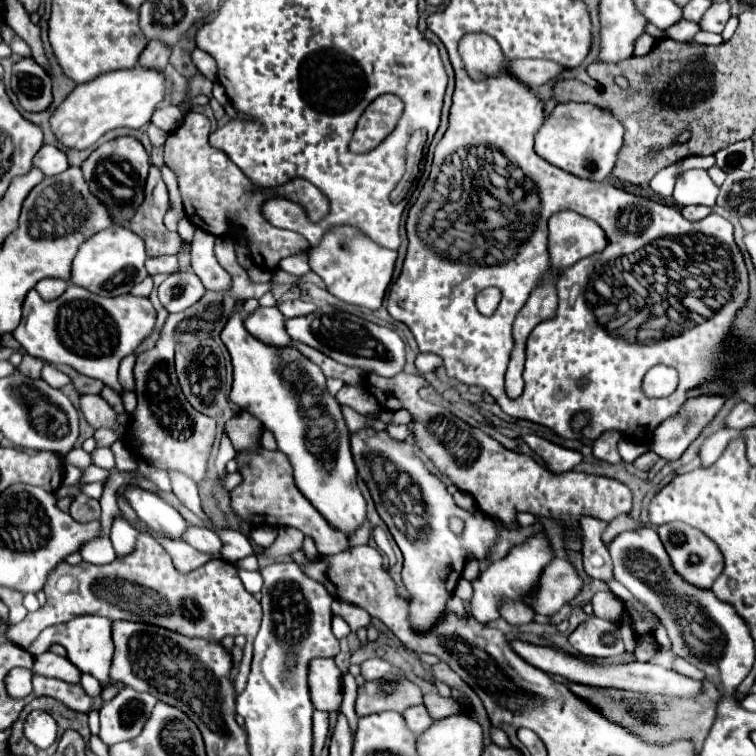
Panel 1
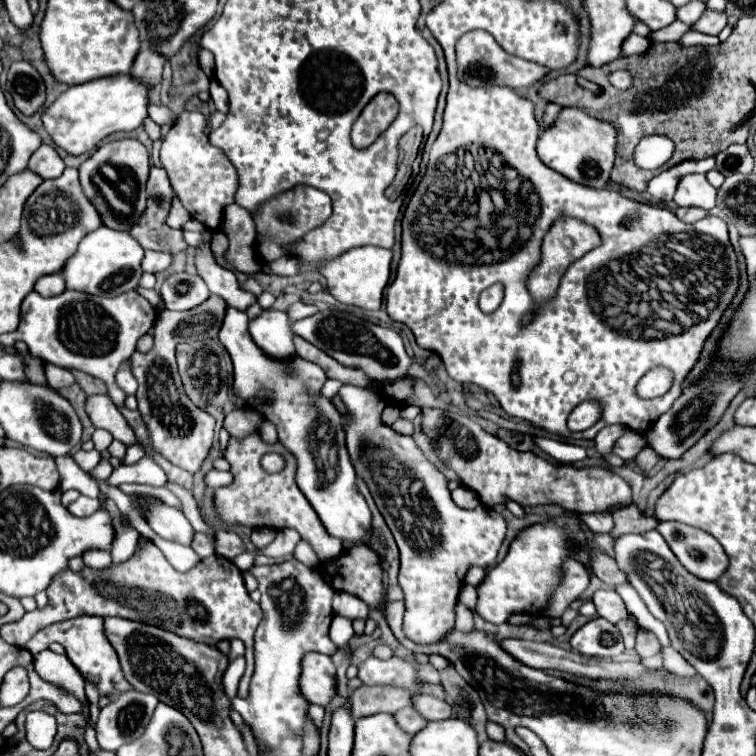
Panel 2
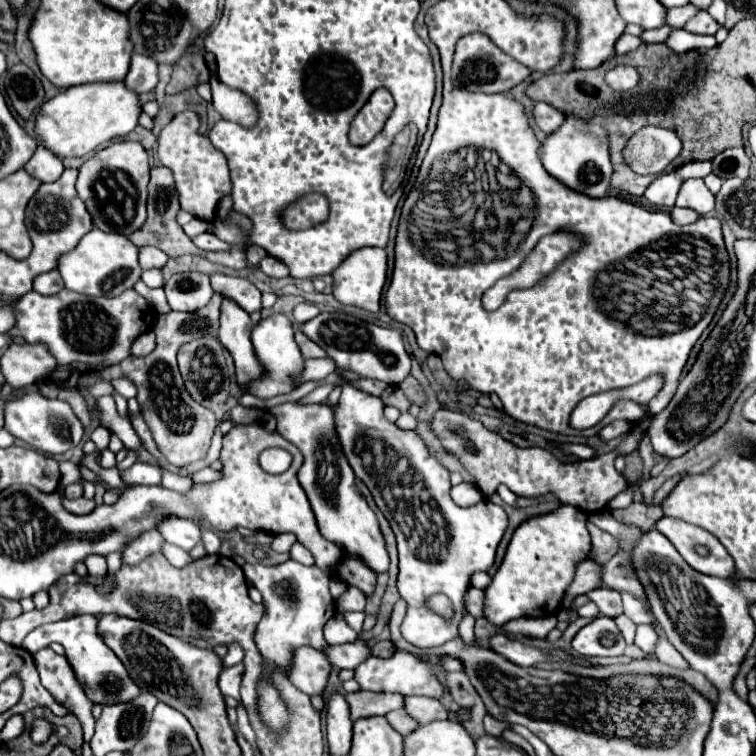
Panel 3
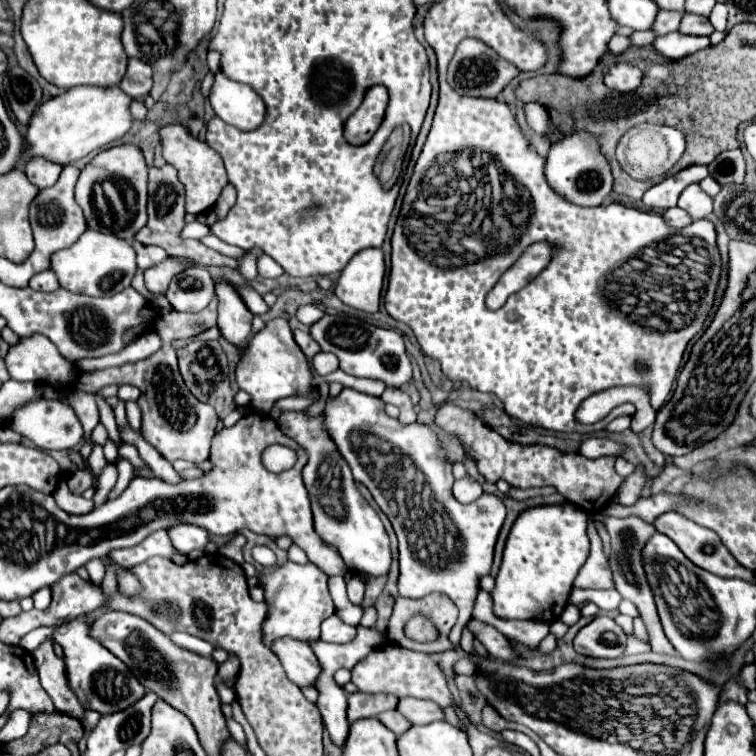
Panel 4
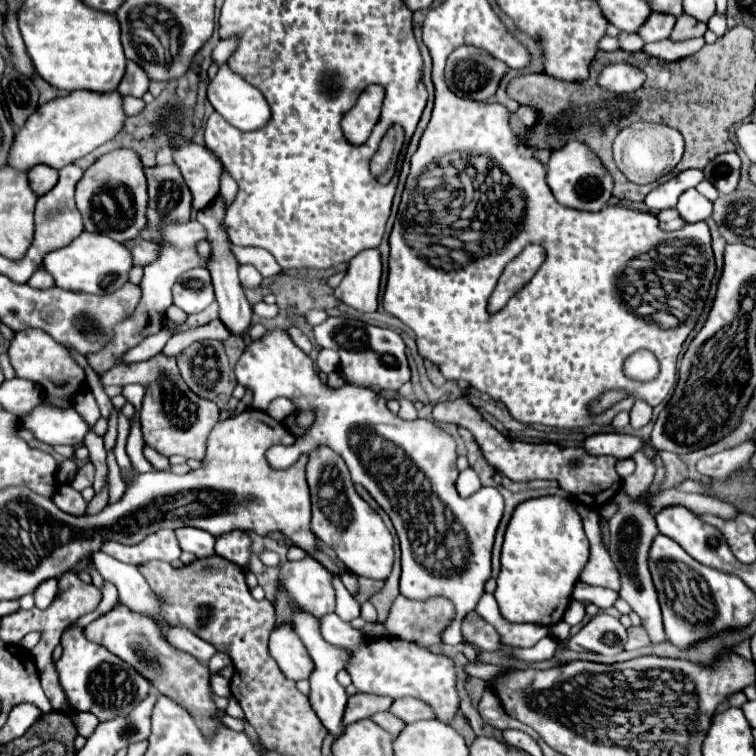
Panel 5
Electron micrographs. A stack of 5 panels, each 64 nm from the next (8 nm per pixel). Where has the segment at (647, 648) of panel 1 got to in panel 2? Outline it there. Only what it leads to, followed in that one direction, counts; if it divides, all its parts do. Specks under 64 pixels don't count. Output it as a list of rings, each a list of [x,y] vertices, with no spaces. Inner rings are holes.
[[[639,628],[636,635],[635,649],[639,657],[645,659],[659,653],[661,645],[652,632]]]

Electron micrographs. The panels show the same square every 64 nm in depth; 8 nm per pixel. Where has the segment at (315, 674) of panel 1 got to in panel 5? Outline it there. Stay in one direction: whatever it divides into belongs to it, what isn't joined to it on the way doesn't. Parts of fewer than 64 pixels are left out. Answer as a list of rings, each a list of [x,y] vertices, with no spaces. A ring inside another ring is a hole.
[[[286,624],[276,626],[274,632],[270,634],[268,650],[270,650],[270,656],[276,660],[278,668],[290,680],[308,678],[308,674],[312,672],[312,660],[308,658],[308,652],[302,646],[302,640],[292,626],[286,626]]]

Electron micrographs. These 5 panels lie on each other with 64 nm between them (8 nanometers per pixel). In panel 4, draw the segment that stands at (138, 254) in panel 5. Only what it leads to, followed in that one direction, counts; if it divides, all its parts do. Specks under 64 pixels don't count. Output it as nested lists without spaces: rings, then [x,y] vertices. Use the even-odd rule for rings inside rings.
[[[136,240],[132,242],[132,248],[136,250],[136,264],[138,264],[140,270],[146,270],[146,268],[154,266],[154,264],[162,262],[168,256],[166,250],[162,250],[160,246],[144,246]]]

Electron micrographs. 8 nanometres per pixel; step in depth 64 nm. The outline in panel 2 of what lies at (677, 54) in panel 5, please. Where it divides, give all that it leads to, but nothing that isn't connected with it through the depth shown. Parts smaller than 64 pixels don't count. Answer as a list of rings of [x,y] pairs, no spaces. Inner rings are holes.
[[[694,30],[686,32],[678,40],[680,46],[716,46],[718,42],[720,42],[718,36],[706,36],[706,34],[700,34],[700,32],[694,32]]]

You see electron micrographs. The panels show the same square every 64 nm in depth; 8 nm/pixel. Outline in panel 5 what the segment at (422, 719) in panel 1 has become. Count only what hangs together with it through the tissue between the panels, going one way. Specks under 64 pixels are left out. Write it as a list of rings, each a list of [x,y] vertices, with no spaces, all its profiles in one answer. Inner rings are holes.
[[[378,712],[372,716],[372,722],[378,724],[380,728],[384,728],[386,732],[390,732],[392,736],[398,736],[404,728],[404,722],[400,722],[396,716],[392,716],[390,712]]]

